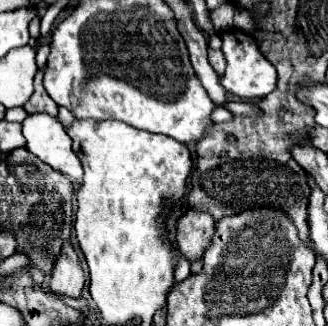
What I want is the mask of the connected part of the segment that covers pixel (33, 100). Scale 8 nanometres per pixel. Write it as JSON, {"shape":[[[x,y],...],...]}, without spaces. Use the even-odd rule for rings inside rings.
{"shape":[[[39,60],[39,72],[35,74],[35,92],[33,92],[33,96],[29,98],[29,102],[27,102],[25,106],[57,106],[57,104],[51,100],[51,96],[45,92],[41,80],[43,80],[43,64],[41,64],[41,60]]]}

